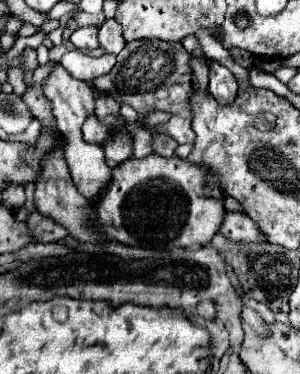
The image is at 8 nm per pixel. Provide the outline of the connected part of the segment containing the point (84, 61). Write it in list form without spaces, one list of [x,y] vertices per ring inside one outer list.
[[[74,49],[70,53],[66,53],[60,61],[60,65],[76,79],[80,81],[88,81],[94,79],[94,77],[100,77],[100,75],[106,75],[116,63],[116,55],[102,55],[102,57],[90,57],[90,55],[84,55],[82,51]]]

